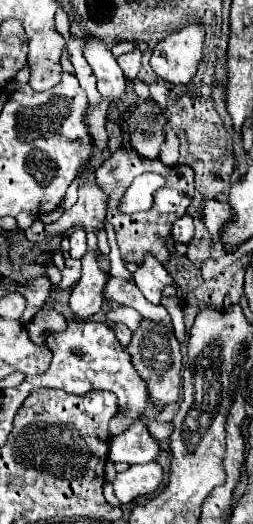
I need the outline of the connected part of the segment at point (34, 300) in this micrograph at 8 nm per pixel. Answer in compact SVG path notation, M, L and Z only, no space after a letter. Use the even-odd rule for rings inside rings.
M38 276L32 280L26 280L24 284L18 284L18 290L24 294L26 298L26 310L22 314L22 324L26 324L44 304L44 300L48 298L48 290L50 290L50 280L48 276Z

